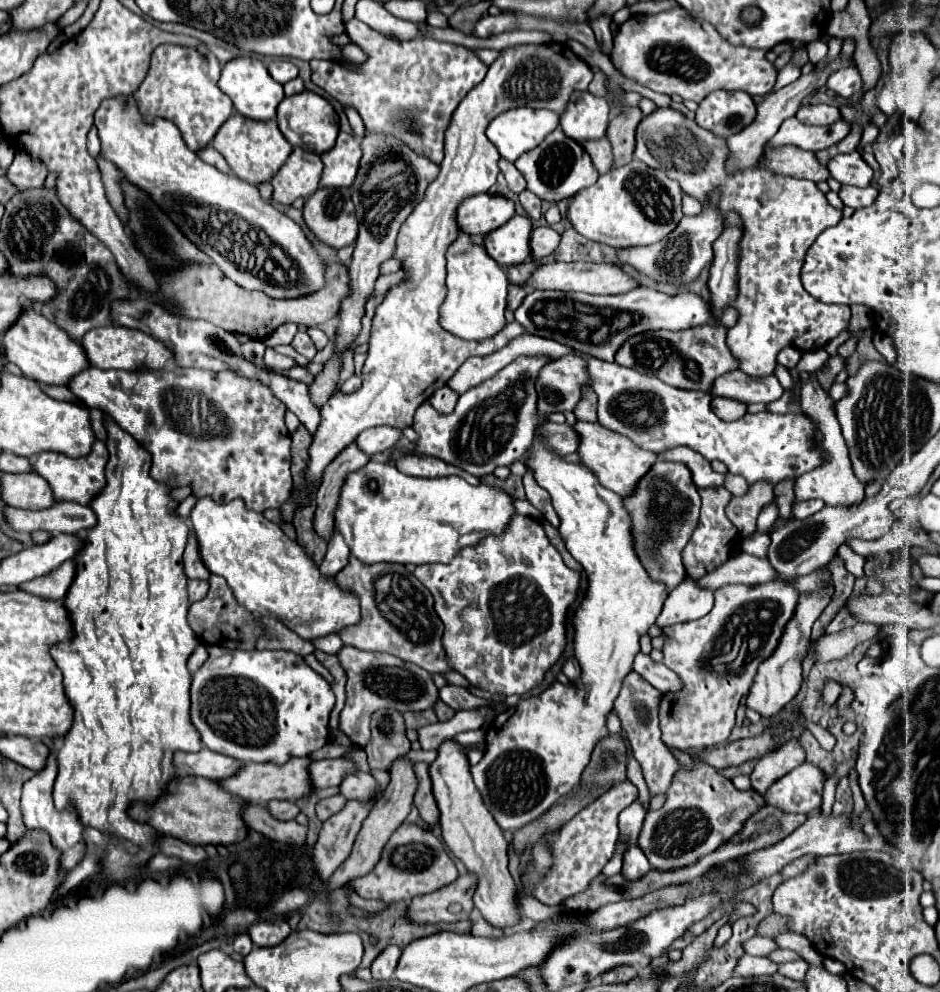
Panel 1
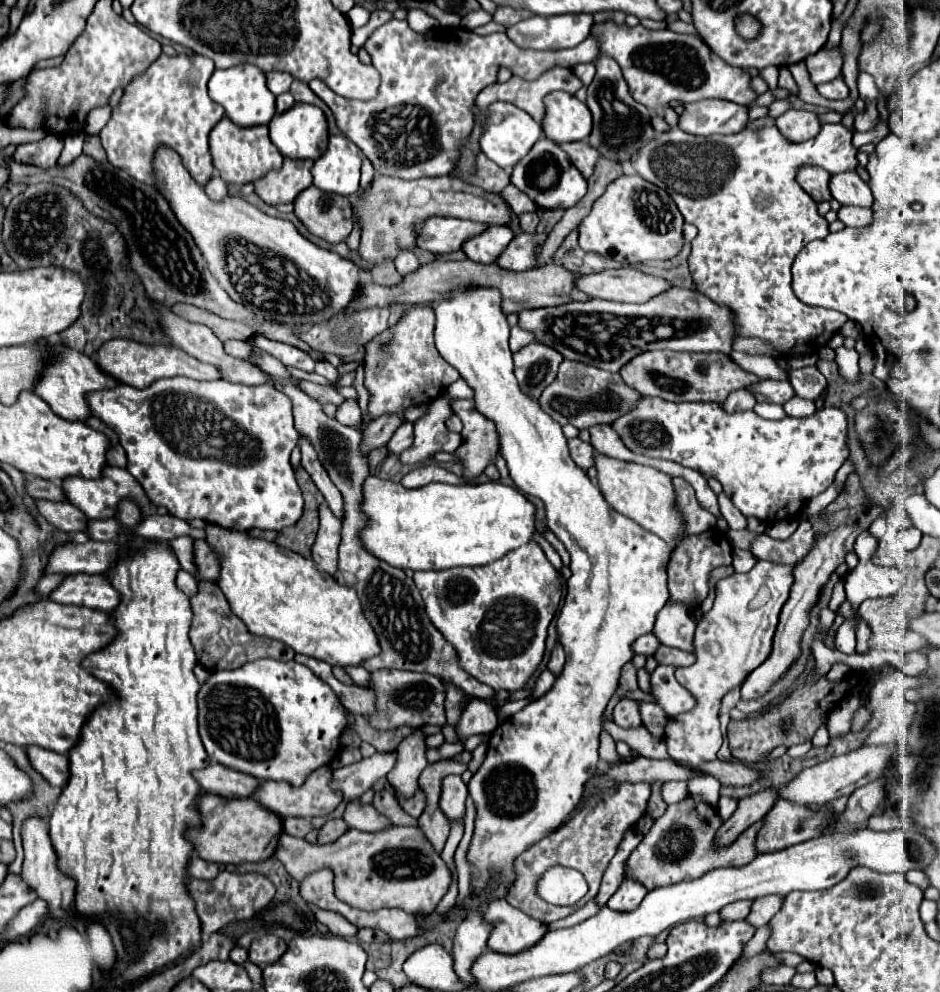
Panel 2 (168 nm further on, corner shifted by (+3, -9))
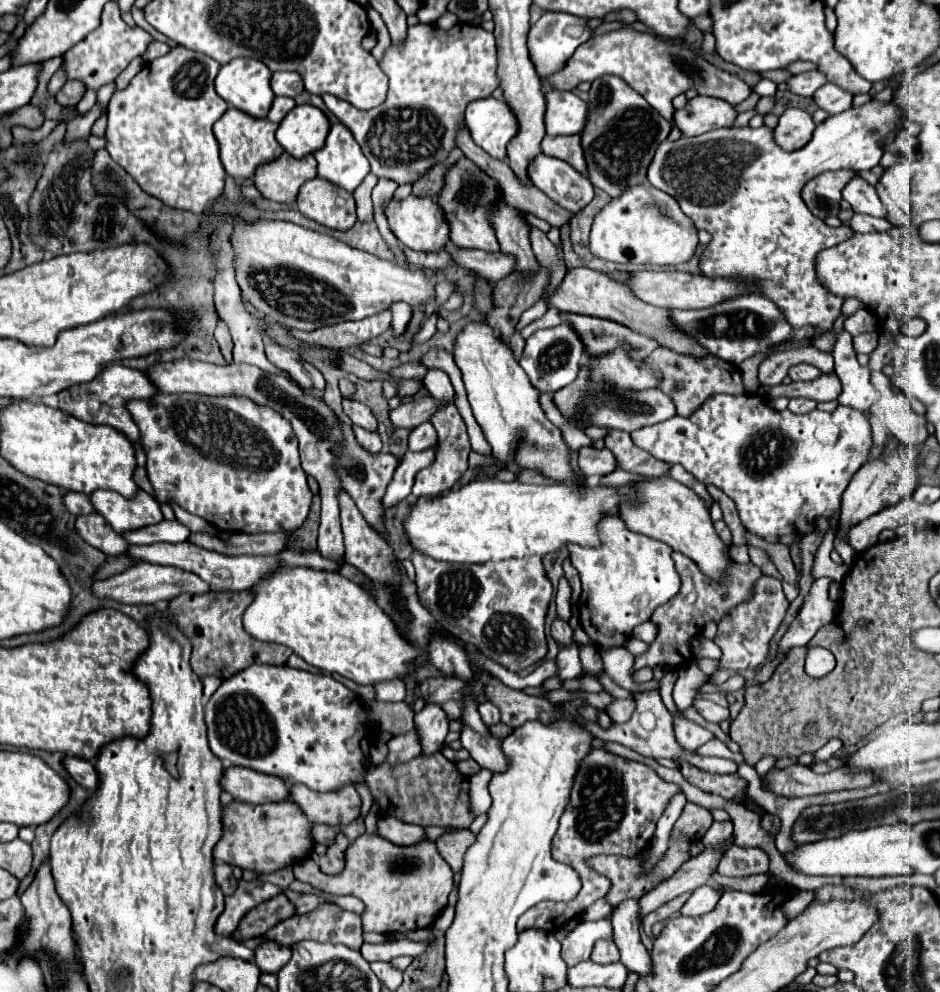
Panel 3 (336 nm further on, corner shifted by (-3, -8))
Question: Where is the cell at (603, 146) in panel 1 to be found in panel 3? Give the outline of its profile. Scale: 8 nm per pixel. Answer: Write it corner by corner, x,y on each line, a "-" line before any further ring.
572,134
572,136
544,136
542,140
542,152
546,156
554,156
560,158
568,164
572,164
572,168
576,168
578,172
584,174
584,154
580,148
580,136

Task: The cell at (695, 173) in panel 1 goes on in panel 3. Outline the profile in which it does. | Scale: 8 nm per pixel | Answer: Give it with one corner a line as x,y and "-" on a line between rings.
870,100
862,106
852,106
836,116
828,116
822,124
816,126
812,140
796,152
780,150
778,144
774,142
772,130
766,126
756,130
748,126
718,128
694,138
682,136
676,142
666,140
666,144
660,144
648,168
648,180
654,188
676,198
682,212
694,222
696,228
704,228
712,234
712,242
706,246
700,260
700,268
706,276
752,276
754,280
772,280
772,284
768,284
768,292
764,292
762,296
774,300
792,326
802,328
804,324
812,324
818,330
828,330
840,316
844,298
828,292
818,282
816,256
826,248
850,240
854,230
850,226
838,228
826,226
824,220
808,212
806,204
800,198
800,192
808,180
824,172
832,170
862,172
874,168
882,158
878,150
892,142
892,136
900,128
902,120
904,112
896,104

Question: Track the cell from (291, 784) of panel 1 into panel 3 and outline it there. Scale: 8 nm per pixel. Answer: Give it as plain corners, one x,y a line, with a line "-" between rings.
296,784
290,790
290,800
304,810
312,824
340,826
350,824
360,816
360,796
354,786
320,794
308,786

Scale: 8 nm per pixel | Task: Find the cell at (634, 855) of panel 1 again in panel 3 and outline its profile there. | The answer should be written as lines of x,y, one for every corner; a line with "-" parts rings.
624,900
620,902
616,908
614,908
614,914
612,914
612,928
614,928
614,942
618,946
618,952
620,952
620,962
630,970
630,972
636,972
638,976
648,976
652,974
652,960
650,960
650,954
648,950
644,948
644,944
640,942
640,920
636,916
638,912
638,900

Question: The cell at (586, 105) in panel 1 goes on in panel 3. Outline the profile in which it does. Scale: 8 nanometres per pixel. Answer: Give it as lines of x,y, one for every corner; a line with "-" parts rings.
550,90
546,94
546,134
548,136
580,134
584,130
586,116
588,116
588,106
574,92

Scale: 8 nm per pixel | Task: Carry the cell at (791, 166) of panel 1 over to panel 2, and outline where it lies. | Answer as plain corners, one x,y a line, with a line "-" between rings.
802,165
796,173
796,181
798,185
812,195
814,201
830,201
830,189
828,189
828,181
830,181
830,173
822,167
814,167
814,165

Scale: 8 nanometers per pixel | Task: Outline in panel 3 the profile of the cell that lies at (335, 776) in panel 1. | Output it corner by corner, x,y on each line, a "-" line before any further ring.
412,728
410,732
406,734
400,734
400,736
394,736
390,742
388,742
388,760
392,760
392,764
398,764
398,762
404,762
404,760
410,760
412,756
420,754
422,752
422,746
420,746
420,734
416,728

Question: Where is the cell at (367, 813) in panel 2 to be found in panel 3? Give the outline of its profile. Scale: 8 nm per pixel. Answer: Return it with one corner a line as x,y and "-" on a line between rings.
392,818
378,820
378,834
382,838
390,840
392,844
398,844
398,846
410,846
410,844
428,840
424,828
410,826
410,824
404,824
400,820
392,820

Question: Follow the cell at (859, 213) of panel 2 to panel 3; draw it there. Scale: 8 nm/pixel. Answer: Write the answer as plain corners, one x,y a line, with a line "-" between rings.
854,214
854,218
850,220
850,226
854,232
886,232
892,228
892,224
884,218
872,218
872,216
864,216
864,214

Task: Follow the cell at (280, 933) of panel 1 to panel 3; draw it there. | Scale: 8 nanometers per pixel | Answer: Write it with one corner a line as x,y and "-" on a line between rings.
266,940
262,942
256,952
254,952
254,958
256,958
256,964
262,972
270,972
270,974
276,974
288,960
290,960
290,948
288,946
282,946
282,944
276,944
272,940

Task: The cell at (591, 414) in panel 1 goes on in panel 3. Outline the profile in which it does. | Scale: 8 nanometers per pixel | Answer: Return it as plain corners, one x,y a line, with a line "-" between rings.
612,430
606,438
606,448
616,456
618,460
618,468
628,470
628,472
636,472
642,476
664,476
664,472
668,472
668,464
652,458
648,452
636,448
636,444
632,442
628,432
620,432
620,430

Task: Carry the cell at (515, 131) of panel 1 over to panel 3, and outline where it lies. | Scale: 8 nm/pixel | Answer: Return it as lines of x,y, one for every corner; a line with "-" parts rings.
492,96
484,100
474,100
466,106
464,120
472,140
492,158
504,160
508,140
512,140
518,128
508,104

